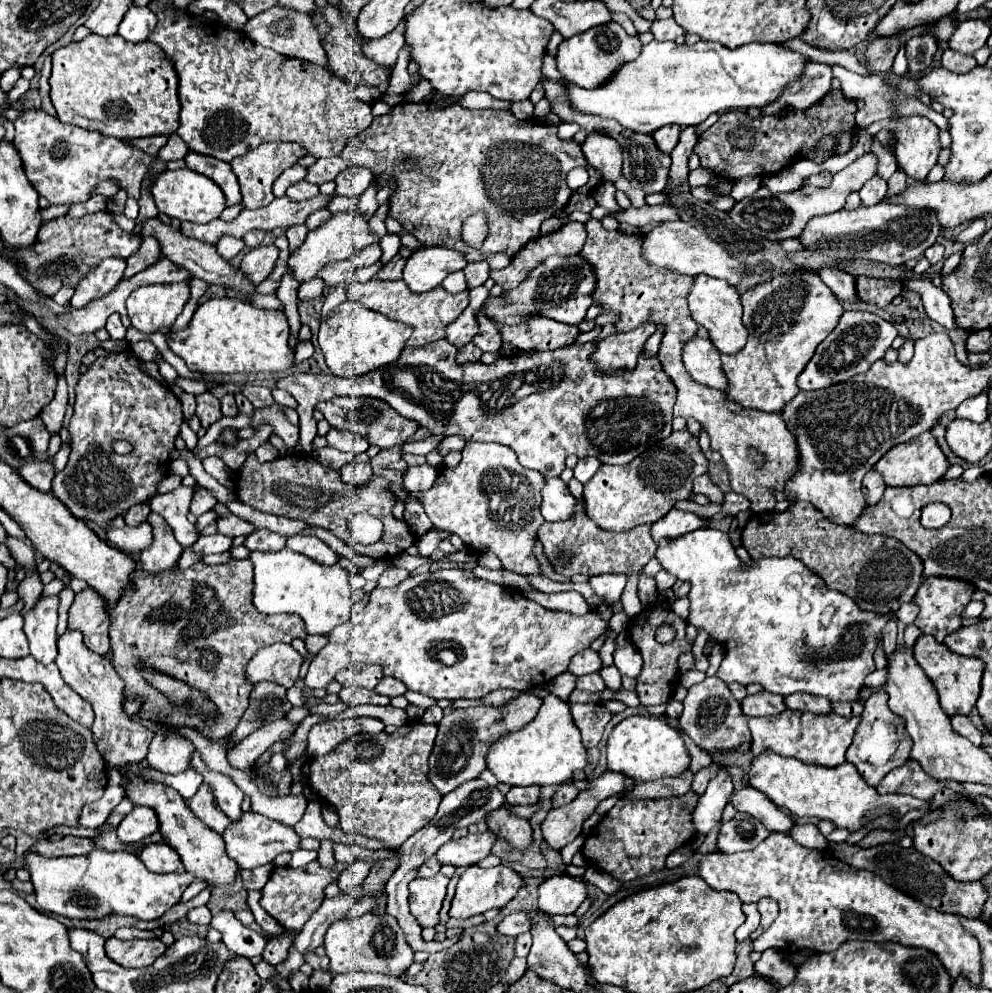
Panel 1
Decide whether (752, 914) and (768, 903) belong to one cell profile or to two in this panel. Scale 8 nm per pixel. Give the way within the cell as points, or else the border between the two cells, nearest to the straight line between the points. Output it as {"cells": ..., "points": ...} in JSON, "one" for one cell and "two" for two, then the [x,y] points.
{"cells":"two","points":[[752,938],[751,935],[760,927],[761,924],[761,914],[760,912],[758,912],[757,903]]}

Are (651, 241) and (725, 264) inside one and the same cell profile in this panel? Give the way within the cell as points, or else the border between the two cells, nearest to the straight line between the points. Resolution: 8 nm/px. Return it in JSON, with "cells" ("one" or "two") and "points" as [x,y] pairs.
{"cells":"one","points":[[688,252]]}

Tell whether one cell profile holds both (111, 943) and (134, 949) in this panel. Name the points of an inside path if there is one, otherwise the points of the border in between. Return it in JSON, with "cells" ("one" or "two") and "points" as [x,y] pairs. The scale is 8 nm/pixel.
{"cells":"one","points":[[123,960]]}

